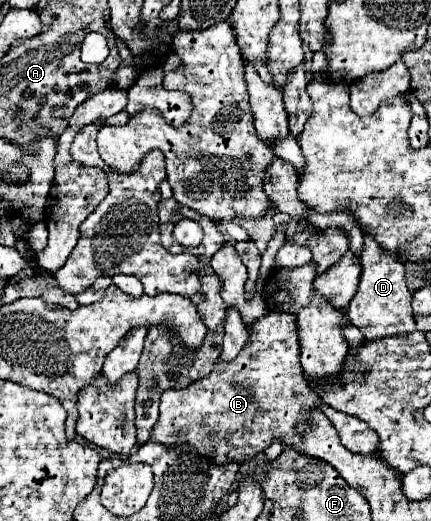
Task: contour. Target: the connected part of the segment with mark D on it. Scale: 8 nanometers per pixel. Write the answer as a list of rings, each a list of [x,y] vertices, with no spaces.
[[[365,235],[365,249],[361,255],[361,281],[355,297],[347,307],[349,321],[357,325],[367,341],[379,341],[383,337],[409,335],[415,331],[415,319],[409,309],[411,291],[405,285],[405,267],[399,257],[387,257],[387,253]]]

